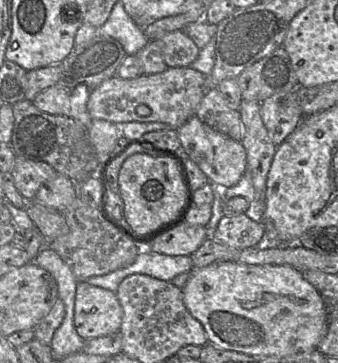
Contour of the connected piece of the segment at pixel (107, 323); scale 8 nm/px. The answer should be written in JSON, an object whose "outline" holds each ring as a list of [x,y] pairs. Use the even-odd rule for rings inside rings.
{"outline":[[[77,283],[74,326],[84,340],[111,335],[120,330],[123,309],[115,292],[91,285]]]}

